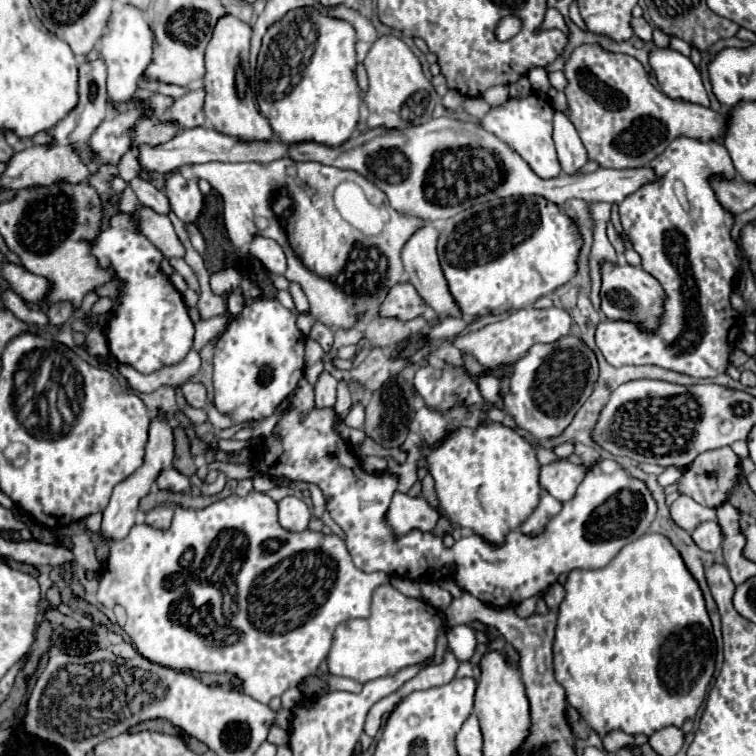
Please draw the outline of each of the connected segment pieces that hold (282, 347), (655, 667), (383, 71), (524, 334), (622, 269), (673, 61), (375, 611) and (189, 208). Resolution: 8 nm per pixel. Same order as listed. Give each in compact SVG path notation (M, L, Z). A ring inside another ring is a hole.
M277 299L251 301L249 305L245 305L241 315L229 321L225 333L221 335L215 347L215 357L213 357L215 407L223 415L229 413L229 417L237 423L261 421L265 417L271 417L277 411L279 403L287 399L297 387L297 383L303 379L303 371L305 371L303 355L305 355L305 337L297 329L293 313L285 309Z
M647 533L639 537L637 541L625 545L621 553L601 571L571 571L565 583L565 599L559 605L559 621L557 621L557 633L555 633L555 643L553 643L553 665L555 665L555 679L557 683L565 689L567 703L579 711L579 715L585 719L585 723L599 735L605 737L611 731L625 731L629 735L647 735L651 737L655 731L661 731L663 727L675 725L683 727L687 719L695 719L697 709L701 707L709 681L713 677L715 669L715 637L711 629L711 621L705 609L705 601L701 595L701 589L697 581L693 581L693 575L685 569L685 563L681 561L681 555L677 549L671 545L671 541L663 535L657 533Z
M379 37L371 51L365 57L365 69L369 75L369 89L363 97L363 103L369 109L367 127L385 127L385 129L409 129L423 125L431 119L435 105L441 97L431 87L431 81L423 75L419 59L411 49L397 37Z
M527 307L527 309L519 309L509 313L505 319L485 325L477 331L471 331L463 337L457 337L453 343L461 349L461 353L475 357L475 361L479 365L483 365L485 369L499 369L499 367L511 367L515 365L519 359L523 359L527 355L527 351L535 345L535 343L555 343L561 337L569 335L571 329L571 315L565 309L559 307L549 307L549 309L535 309L535 307Z
M601 263L601 311L607 319L625 319L625 321L637 321L645 325L647 329L655 329L657 321L661 317L661 285L645 273L641 267L633 265L619 265L619 263Z
M655 49L649 55L661 91L671 99L681 99L701 107L711 107L701 73L689 57L667 49Z
M391 583L379 585L373 591L371 615L367 619L351 619L337 625L327 657L329 673L359 683L395 675L399 669L421 663L435 653L439 625L443 625L443 615L437 615L425 601L405 597Z
M173 173L165 183L165 193L171 201L173 213L185 225L197 221L203 209L203 195L197 187L197 179L185 179L181 173Z

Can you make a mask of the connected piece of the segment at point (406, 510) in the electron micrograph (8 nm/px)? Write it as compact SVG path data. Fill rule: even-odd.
M395 493L385 513L385 523L395 537L407 535L413 529L429 533L435 529L437 521L439 513L431 509L425 499L409 497L405 493Z

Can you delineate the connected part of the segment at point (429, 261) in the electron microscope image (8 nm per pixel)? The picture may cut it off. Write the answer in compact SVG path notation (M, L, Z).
M425 225L423 229L419 229L409 241L407 245L403 247L403 265L405 265L405 271L409 273L409 281L413 283L413 287L417 289L417 293L421 295L421 299L443 319L443 317L461 317L461 309L457 307L451 291L449 291L449 285L447 285L447 279L441 271L441 265L439 265L439 259L437 259L437 231L433 229L433 225Z

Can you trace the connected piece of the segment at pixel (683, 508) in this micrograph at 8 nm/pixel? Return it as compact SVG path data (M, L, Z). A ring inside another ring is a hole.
M677 497L671 507L671 519L685 531L693 531L699 523L703 521L709 521L709 519L715 519L715 509L709 509L709 507L703 507L699 505L697 501L693 501L691 497Z

